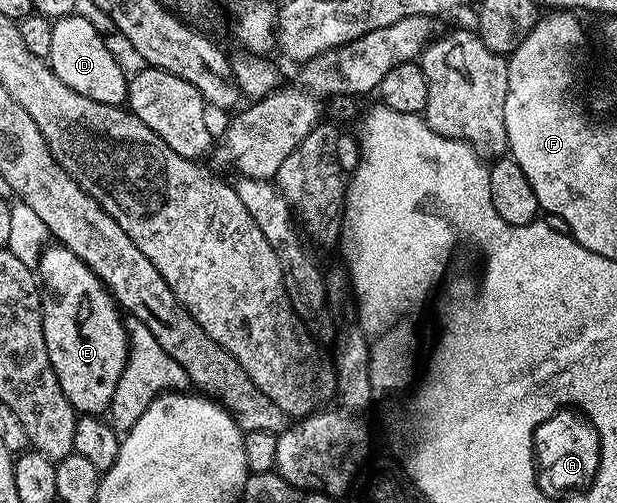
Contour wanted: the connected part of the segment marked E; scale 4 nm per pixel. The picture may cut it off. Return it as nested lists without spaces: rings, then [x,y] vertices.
[[[48,245],[40,253],[37,277],[41,283],[43,299],[45,348],[49,352],[49,364],[53,364],[53,372],[57,372],[61,392],[65,392],[69,404],[80,415],[102,415],[111,406],[117,382],[127,364],[127,327],[124,319],[119,319],[120,307],[112,298],[110,290],[103,285],[103,281],[77,255],[61,245]]]

